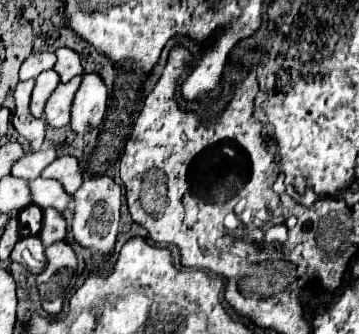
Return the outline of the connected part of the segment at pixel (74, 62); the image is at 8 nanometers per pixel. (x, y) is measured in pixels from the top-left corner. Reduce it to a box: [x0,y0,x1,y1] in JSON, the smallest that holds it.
[53,49,83,83]

